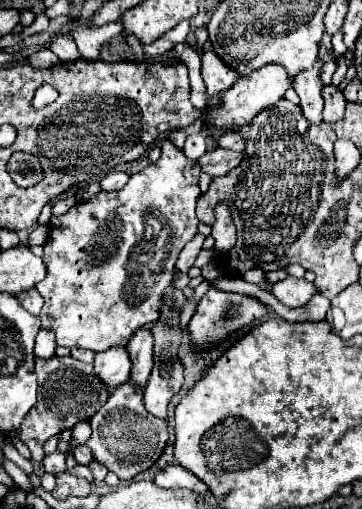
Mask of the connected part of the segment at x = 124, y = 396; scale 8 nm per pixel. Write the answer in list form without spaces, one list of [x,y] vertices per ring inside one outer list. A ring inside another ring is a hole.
[[[125,382],[111,394],[109,402],[93,416],[91,430],[93,434],[87,440],[87,446],[93,450],[95,460],[101,460],[123,482],[135,478],[139,472],[149,470],[163,454],[169,440],[167,422],[145,410],[143,388],[133,386],[131,382]]]

